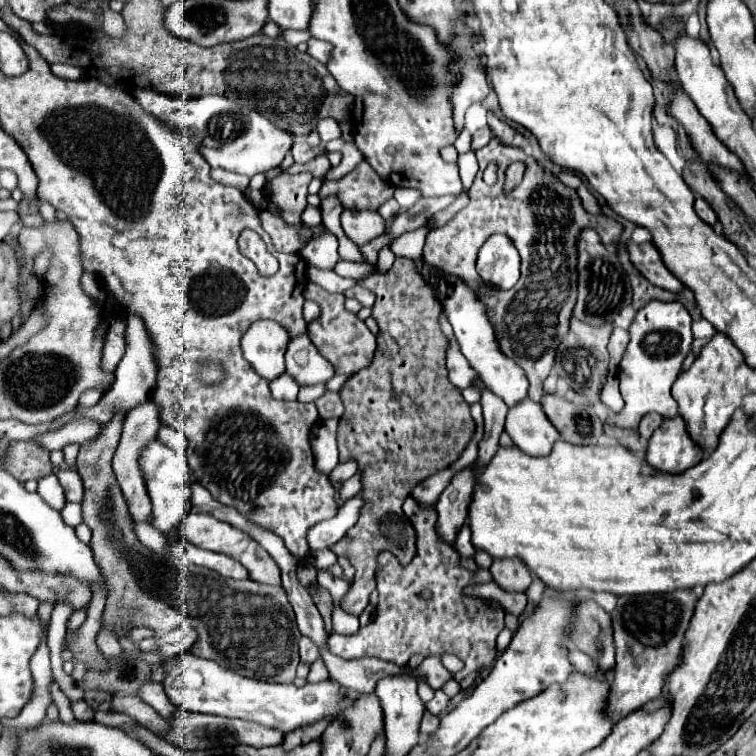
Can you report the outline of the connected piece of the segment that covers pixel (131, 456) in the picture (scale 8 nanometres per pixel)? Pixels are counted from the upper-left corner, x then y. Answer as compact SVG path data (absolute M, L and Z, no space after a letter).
M151 400L137 406L137 408L133 408L125 416L123 434L121 434L119 446L117 446L115 456L113 456L113 472L117 476L117 482L119 482L121 490L123 490L129 512L131 512L131 516L141 516L143 522L149 522L152 505L149 496L147 496L147 490L145 490L145 478L141 478L141 468L137 466L137 458L141 458L141 450L145 448L145 442L153 442L153 438L157 436L159 426L161 426L159 412L157 412L157 406Z

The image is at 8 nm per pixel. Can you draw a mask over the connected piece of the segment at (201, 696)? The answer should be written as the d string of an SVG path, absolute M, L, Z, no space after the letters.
M183 652L181 656L169 662L163 688L171 704L181 710L253 720L269 728L279 728L285 734L299 726L313 724L321 718L331 718L331 716L337 718L337 714L343 710L341 700L337 696L339 692L337 682L331 678L321 680L317 684L305 684L301 688L293 684L257 682L257 680L251 680L251 678L245 678L241 674L221 668L213 660L193 656L191 652Z

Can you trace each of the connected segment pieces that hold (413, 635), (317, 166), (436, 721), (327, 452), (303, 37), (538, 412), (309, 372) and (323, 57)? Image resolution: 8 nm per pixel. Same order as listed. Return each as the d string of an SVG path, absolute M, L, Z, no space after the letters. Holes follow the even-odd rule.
M407 496L405 510L416 531L417 556L407 568L401 568L391 552L381 552L377 556L381 570L375 574L379 592L375 620L369 626L359 628L357 634L331 634L329 652L343 658L375 656L399 666L405 666L413 654L439 656L441 652L451 652L465 664L463 670L453 676L455 680L461 680L481 668L489 668L495 660L495 638L503 630L505 612L501 606L493 606L487 598L465 594L467 586L493 582L493 576L487 572L487 578L479 580L473 578L471 570L461 566L459 552L437 536L435 506L421 506L413 496ZM419 590L431 590L433 598L427 602L417 598Z
M319 156L319 158L315 158L313 162L307 162L307 164L293 164L293 166L287 168L285 172L291 172L291 174L311 172L315 178L325 180L327 174L329 174L329 170L331 170L331 162L327 160L327 156Z
M425 710L421 724L420 724L420 734L422 736L427 736L433 733L440 724L440 719L438 716L431 714L428 710Z
M321 420L317 426L317 438L313 440L313 454L315 454L315 466L323 474L329 474L337 462L339 462L339 450L337 450L337 424L339 420Z
M283 30L283 40L285 40L289 46L297 46L297 44L301 44L301 42L307 42L309 38L311 38L309 30L301 30L301 32L297 32L297 30Z
M525 398L509 410L505 432L529 456L545 456L559 440L555 426L545 418L541 404Z
M307 330L289 340L289 348L285 352L285 364L287 364L287 372L299 382L299 386L327 382L335 376L331 362L321 358L317 346L309 342Z
M311 38L307 52L309 52L313 58L317 58L321 64L327 64L327 62L329 62L329 54L333 52L333 48L329 46L329 42L321 42L321 40L317 40L317 38Z

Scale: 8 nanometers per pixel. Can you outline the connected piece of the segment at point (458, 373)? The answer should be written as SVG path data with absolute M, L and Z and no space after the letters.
M443 309L439 321L443 333L449 340L449 347L447 350L447 370L449 370L449 380L451 384L455 384L457 388L467 388L471 386L471 380L477 376L477 372L469 366L469 362L465 360L465 356L461 354L457 341L454 337L452 327L448 322Z

